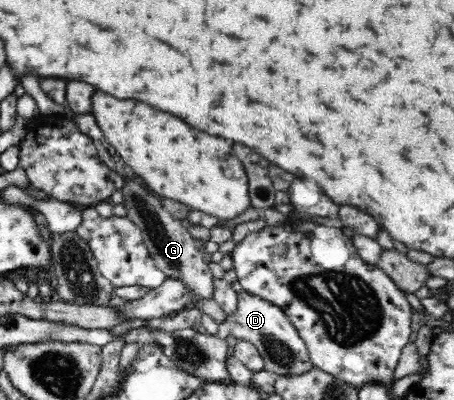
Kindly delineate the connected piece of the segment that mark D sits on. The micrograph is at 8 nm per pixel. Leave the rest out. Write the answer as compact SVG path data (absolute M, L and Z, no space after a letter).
M244 291L237 295L236 309L226 315L225 320L218 326L218 337L226 340L226 337L233 335L237 340L252 343L263 358L265 369L278 376L309 372L314 367L309 359L310 354L286 312L278 305L252 293Z

